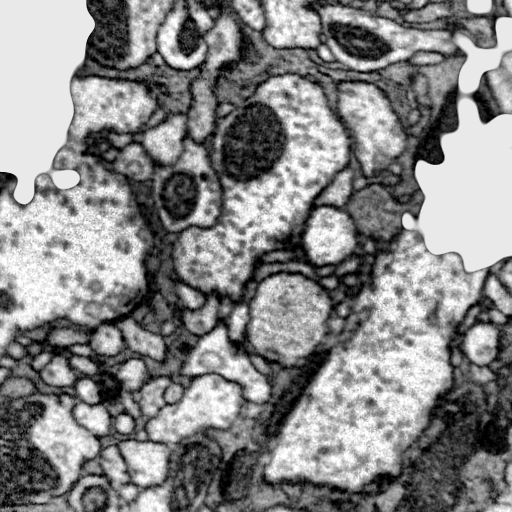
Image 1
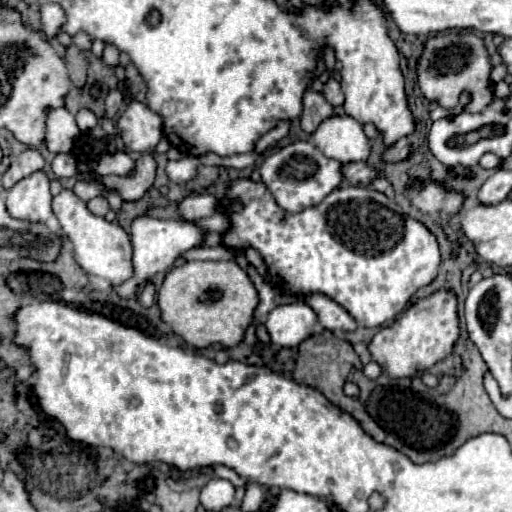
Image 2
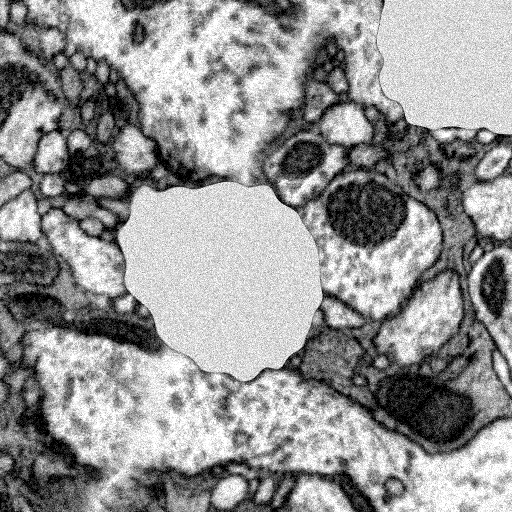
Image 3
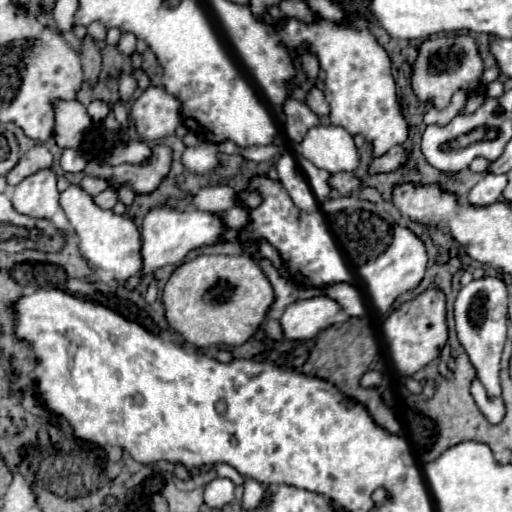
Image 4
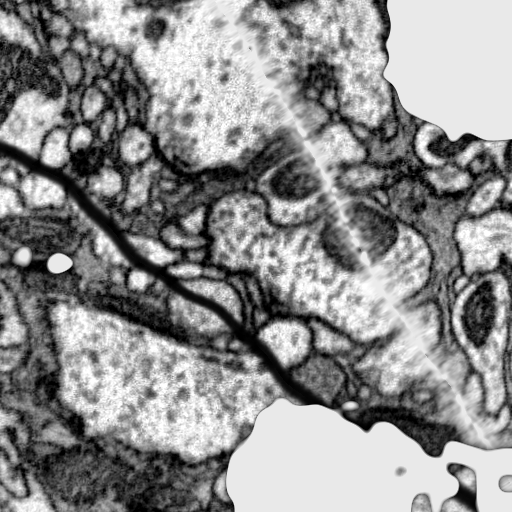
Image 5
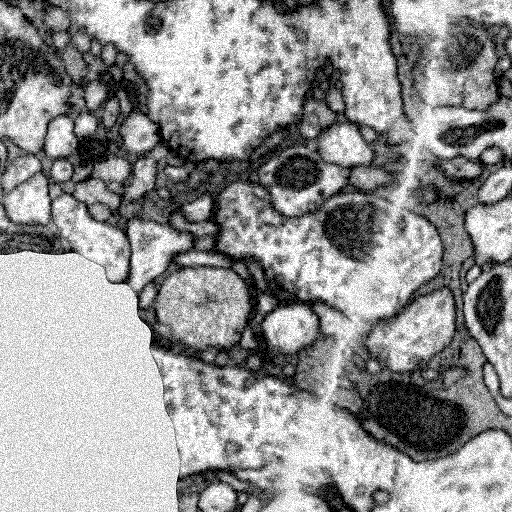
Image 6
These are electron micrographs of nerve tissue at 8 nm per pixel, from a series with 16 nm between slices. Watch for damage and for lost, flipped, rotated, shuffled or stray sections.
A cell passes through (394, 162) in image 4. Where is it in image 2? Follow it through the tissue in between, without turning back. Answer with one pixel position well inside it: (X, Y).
(400, 151)

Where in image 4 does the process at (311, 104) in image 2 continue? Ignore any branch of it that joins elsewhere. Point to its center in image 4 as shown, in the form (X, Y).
(300, 118)

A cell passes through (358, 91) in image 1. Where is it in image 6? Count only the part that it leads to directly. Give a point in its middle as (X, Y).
(425, 326)

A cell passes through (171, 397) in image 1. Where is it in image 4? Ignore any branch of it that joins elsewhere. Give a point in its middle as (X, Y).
(108, 200)

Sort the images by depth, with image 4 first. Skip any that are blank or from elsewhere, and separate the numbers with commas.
4, 2, 3, 6, 5, 1

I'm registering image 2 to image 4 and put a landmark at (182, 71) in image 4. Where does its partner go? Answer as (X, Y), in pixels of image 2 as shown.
(164, 88)

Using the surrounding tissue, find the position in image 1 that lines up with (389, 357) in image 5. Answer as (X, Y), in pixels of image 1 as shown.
(369, 139)

